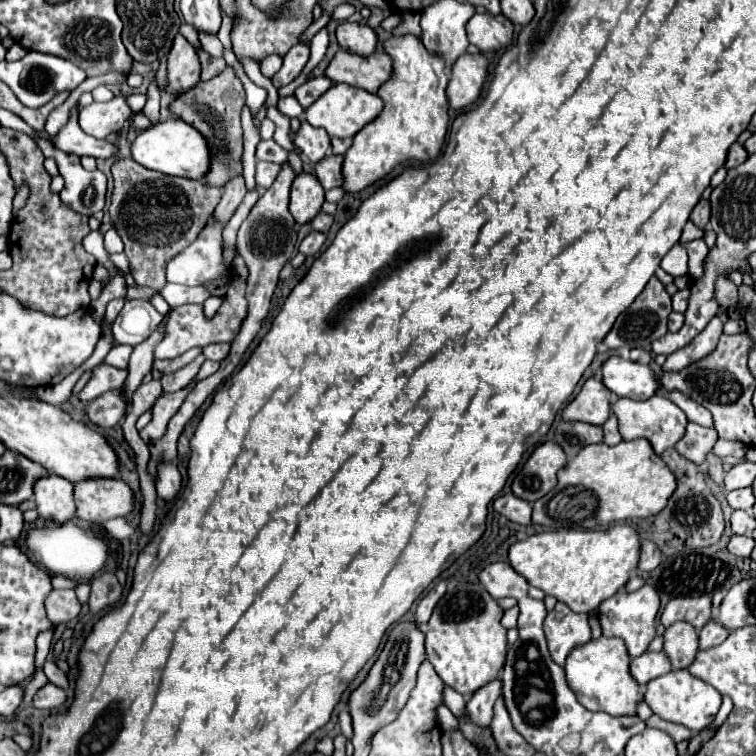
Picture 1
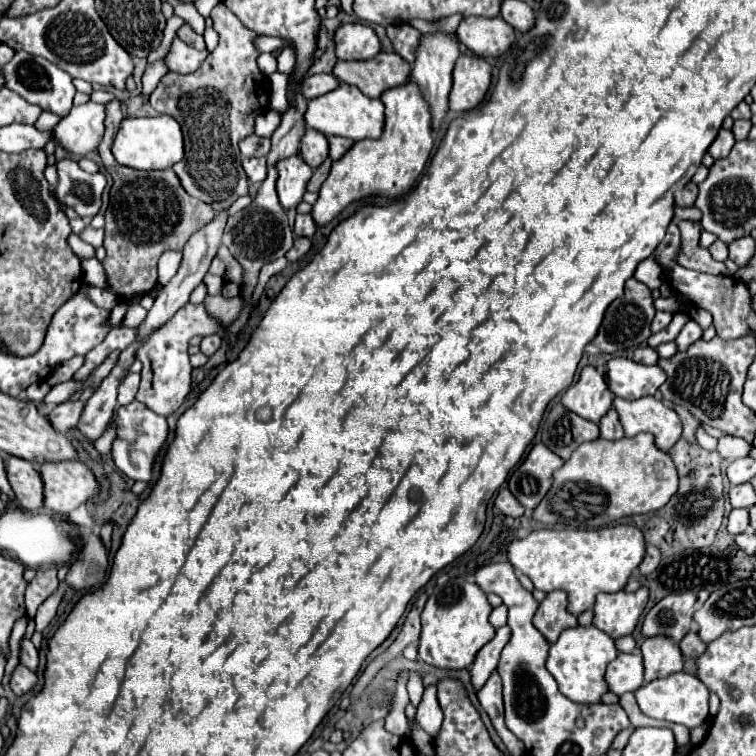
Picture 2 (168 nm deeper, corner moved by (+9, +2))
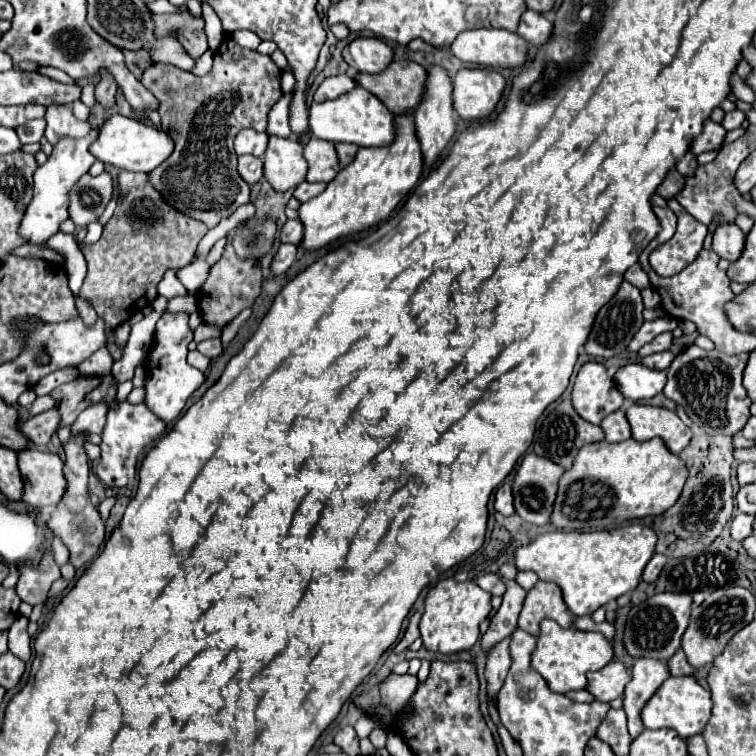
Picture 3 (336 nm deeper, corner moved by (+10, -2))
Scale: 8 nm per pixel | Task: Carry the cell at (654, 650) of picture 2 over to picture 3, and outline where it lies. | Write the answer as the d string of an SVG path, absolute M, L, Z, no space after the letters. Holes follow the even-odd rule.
M638 659L634 663L632 679L624 691L624 711L628 715L628 731L632 737L638 737L644 731L640 711L668 677L670 673L664 661Z

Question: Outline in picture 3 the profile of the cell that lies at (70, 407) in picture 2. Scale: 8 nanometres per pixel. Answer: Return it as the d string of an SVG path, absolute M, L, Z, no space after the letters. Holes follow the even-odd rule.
M48 409L40 415L34 415L26 421L20 421L20 433L26 437L26 441L34 447L44 447L50 437L56 433L56 425L58 425L60 417L56 413L56 409Z

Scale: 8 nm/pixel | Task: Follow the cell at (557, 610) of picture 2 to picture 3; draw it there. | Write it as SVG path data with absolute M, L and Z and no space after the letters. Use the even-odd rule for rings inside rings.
M538 581L528 591L518 617L518 627L530 635L536 635L540 631L538 625L542 619L552 619L562 627L572 625L572 613L562 601L562 591L556 583L550 581Z

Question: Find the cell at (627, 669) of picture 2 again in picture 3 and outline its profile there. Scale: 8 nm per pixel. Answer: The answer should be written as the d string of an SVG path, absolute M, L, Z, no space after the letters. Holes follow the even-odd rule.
M612 661L606 667L602 667L600 671L588 675L586 691L590 691L596 701L610 703L616 697L622 697L628 677L630 677L630 671L622 663Z

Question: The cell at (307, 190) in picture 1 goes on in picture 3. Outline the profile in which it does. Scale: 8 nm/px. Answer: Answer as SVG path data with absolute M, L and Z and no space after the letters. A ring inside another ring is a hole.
M278 135L270 137L264 155L264 177L278 191L294 189L304 181L306 159L302 157L300 139Z

